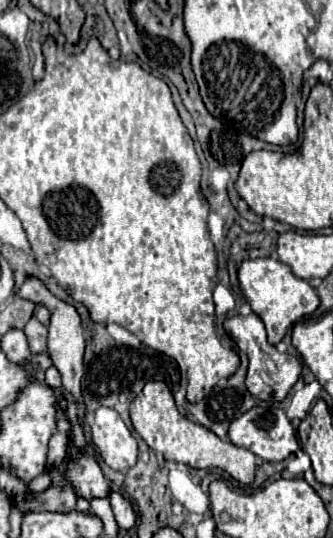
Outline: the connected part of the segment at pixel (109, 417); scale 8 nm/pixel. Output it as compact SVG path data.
M106 406L98 408L90 428L92 440L110 468L126 470L136 464L138 444L116 410Z

